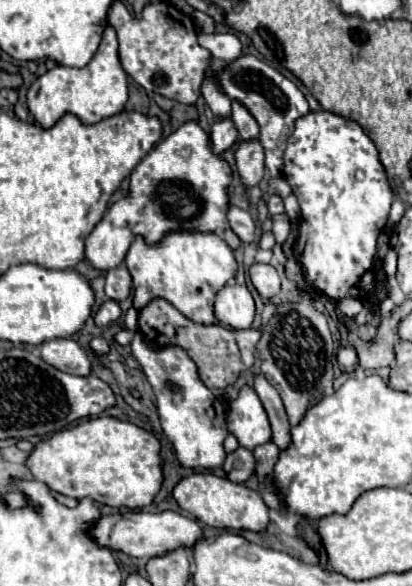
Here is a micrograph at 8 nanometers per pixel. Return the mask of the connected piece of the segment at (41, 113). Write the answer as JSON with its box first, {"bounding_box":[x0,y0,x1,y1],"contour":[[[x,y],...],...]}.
{"bounding_box":[27,25,127,129],"contour":[[[107,25],[99,49],[87,67],[71,69],[57,65],[39,79],[35,79],[35,83],[29,87],[27,93],[29,111],[33,113],[35,121],[45,129],[53,127],[67,113],[75,115],[83,125],[93,125],[105,117],[121,113],[125,109],[125,103],[127,103],[127,73],[119,65],[117,35],[111,25]]]}

